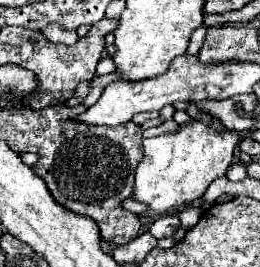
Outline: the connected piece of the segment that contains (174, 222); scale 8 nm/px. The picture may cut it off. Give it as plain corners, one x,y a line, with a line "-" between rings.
162,215
158,217
152,225
150,225
150,233
160,239
160,237
172,237
176,233
176,229
180,227
180,219
178,215

